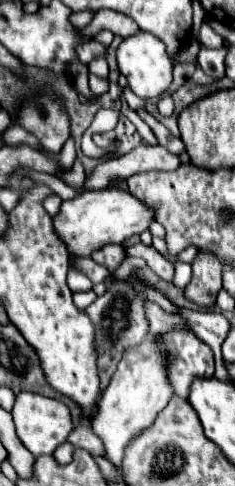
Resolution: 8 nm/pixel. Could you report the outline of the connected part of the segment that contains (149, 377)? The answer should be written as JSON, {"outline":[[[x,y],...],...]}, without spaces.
{"outline":[[[147,338],[123,354],[109,386],[101,392],[97,410],[91,418],[91,428],[105,446],[105,460],[109,460],[115,468],[121,468],[127,446],[145,430],[145,426],[151,426],[159,410],[163,410],[173,396],[165,368],[167,358],[161,354],[159,344],[155,344],[153,338]]]}

